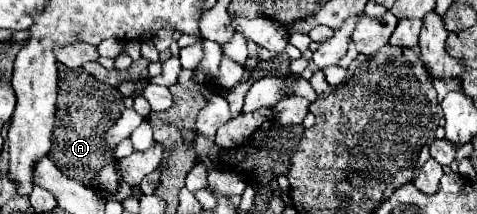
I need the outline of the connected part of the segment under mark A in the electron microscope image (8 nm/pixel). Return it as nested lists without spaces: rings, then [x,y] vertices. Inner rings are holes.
[[[58,64],[58,106],[56,106],[56,126],[52,134],[50,158],[54,164],[72,180],[90,186],[92,190],[102,192],[96,184],[96,174],[106,164],[116,164],[114,152],[102,146],[102,134],[114,124],[118,114],[124,110],[124,96],[118,88],[98,82],[86,70],[70,70]]]

